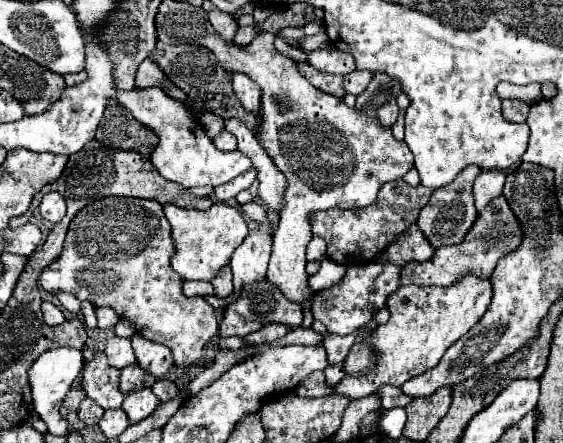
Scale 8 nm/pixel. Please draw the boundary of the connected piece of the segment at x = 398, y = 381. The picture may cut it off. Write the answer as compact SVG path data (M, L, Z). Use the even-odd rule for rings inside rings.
M464 276L460 284L450 288L440 286L400 286L396 294L390 294L386 308L390 310L390 320L378 326L362 342L374 350L376 366L362 374L346 374L336 386L328 386L324 372L314 372L304 378L294 392L304 398L340 394L348 400L358 400L370 394L376 394L380 386L402 386L406 380L424 374L434 368L444 352L458 342L486 312L492 298L490 280L480 280L476 276Z

